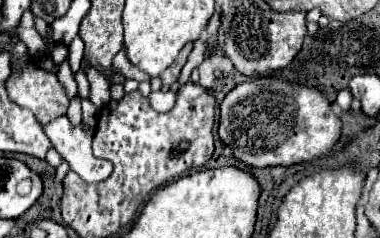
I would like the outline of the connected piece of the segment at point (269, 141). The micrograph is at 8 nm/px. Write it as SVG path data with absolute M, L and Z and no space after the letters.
M256 77L238 83L224 97L218 133L232 147L234 157L248 165L296 165L326 157L342 137L342 121L320 91L292 85L278 77Z

